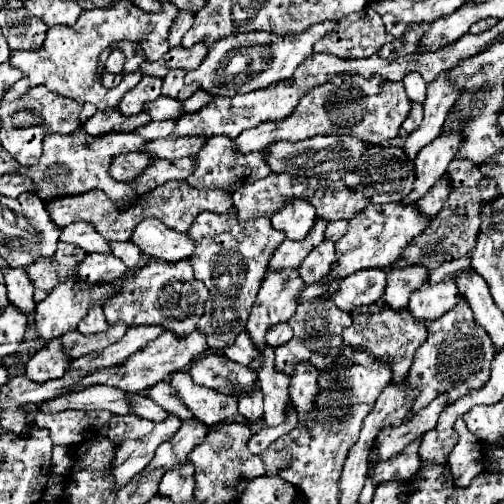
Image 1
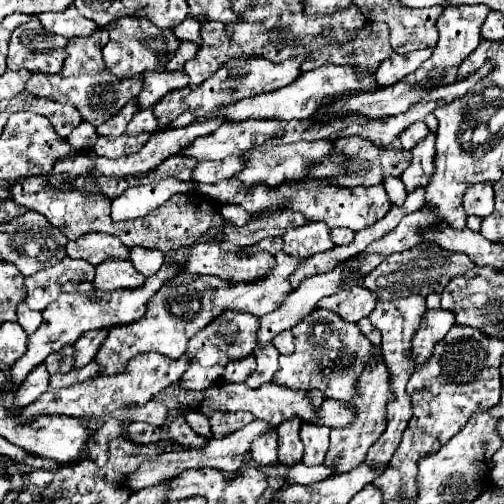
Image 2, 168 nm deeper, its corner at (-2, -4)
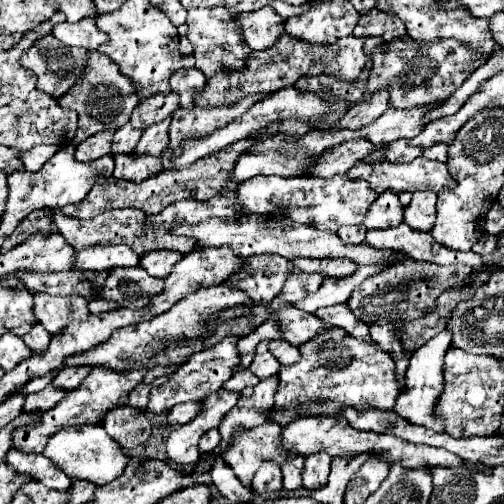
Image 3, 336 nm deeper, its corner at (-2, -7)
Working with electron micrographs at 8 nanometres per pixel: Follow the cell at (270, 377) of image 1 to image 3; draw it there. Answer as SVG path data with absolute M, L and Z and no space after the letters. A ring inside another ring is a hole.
M298 456L292 462L286 462L282 466L284 488L286 490L298 490L298 488L302 488L302 470L304 470L304 456Z

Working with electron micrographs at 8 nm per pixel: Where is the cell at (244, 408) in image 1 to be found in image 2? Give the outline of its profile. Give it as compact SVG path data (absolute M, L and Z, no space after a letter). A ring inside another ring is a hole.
M266 431L266 433L256 437L256 441L252 443L252 459L258 465L274 465L278 461L278 457L276 457L276 437L272 435L272 431Z

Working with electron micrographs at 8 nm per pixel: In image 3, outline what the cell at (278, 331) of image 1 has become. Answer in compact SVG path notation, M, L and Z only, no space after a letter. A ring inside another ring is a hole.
M286 340L270 342L270 352L280 364L296 364L300 360L300 352L296 346L288 344Z

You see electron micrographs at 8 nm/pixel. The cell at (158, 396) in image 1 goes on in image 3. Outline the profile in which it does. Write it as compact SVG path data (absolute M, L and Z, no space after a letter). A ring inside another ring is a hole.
M212 428L202 436L202 444L198 448L202 454L206 454L206 452L212 452L218 446L218 442L220 442L220 432L218 428Z

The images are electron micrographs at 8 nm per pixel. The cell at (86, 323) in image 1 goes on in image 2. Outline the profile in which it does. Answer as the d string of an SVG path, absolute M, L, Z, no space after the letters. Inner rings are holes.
M96 329L96 331L88 331L88 333L82 333L82 337L76 341L74 349L74 359L76 359L76 367L84 367L88 361L92 361L106 337L108 329Z

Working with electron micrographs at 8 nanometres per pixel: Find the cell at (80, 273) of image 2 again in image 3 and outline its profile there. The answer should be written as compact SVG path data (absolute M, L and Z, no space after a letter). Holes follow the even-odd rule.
M36 294L34 296L34 314L38 322L56 336L64 332L64 328L72 320L86 320L88 312L88 298L82 296L50 296L50 294Z

